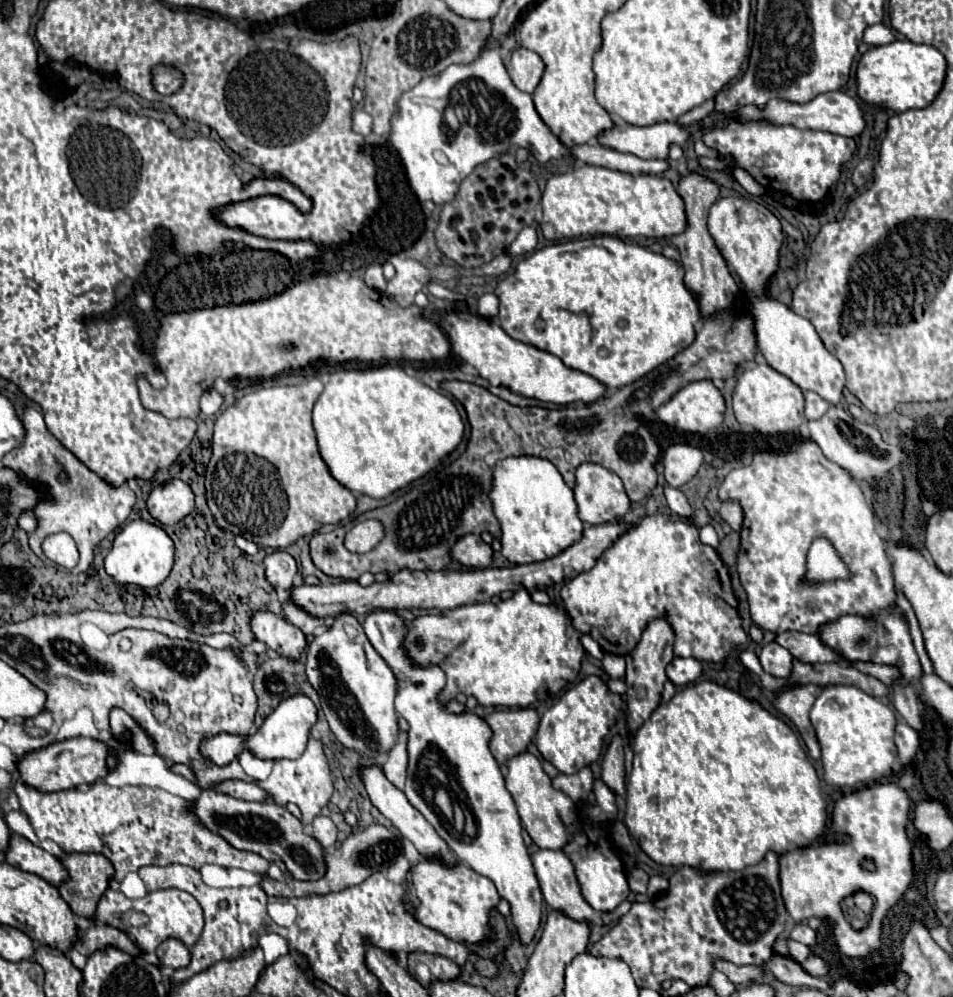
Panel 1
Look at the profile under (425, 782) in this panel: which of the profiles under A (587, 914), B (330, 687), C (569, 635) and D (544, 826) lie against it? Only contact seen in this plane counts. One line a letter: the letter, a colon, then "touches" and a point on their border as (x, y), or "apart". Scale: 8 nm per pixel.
A: touches (536, 878)
B: touches (386, 664)
C: touches (426, 663)
D: touches (512, 799)

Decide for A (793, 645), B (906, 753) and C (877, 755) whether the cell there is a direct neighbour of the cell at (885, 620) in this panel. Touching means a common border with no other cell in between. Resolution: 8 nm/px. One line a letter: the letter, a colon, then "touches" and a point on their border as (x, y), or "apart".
A: touches (828, 647)
B: touches (910, 724)
C: touches (896, 712)

